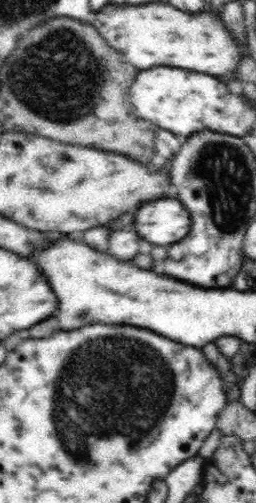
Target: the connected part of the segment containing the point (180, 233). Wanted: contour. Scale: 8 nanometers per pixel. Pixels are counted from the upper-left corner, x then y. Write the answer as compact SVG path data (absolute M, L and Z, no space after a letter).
M154 200L138 208L134 228L140 238L158 246L166 246L188 234L188 226L191 225L188 214L178 200Z

